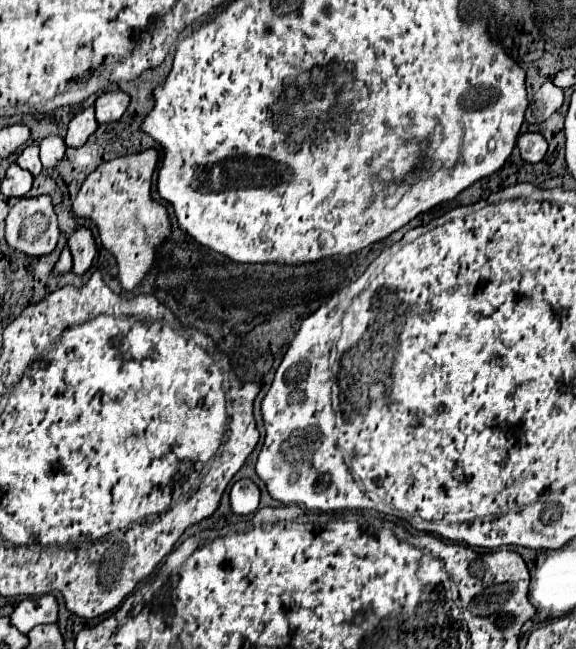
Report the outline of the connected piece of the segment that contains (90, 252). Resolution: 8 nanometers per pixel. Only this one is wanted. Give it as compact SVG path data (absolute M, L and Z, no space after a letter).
M78 227L78 231L68 239L68 249L74 257L72 271L82 277L92 267L92 261L96 257L96 243L92 233L84 227Z

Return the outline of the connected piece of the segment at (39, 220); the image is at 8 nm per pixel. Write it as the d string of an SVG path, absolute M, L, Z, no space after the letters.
M48 195L22 197L6 217L6 241L12 249L40 257L56 249L60 231Z

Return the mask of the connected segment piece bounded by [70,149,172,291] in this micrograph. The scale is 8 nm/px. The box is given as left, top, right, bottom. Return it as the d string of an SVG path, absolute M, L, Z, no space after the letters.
M156 149L128 153L124 157L106 161L86 177L76 199L72 201L70 215L76 221L92 221L98 227L104 249L116 257L118 281L124 291L132 291L146 279L156 261L156 249L162 247L172 233L168 209L150 195L156 165Z

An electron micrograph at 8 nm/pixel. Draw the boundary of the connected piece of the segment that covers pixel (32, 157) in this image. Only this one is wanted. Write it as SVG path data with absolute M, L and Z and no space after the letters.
M30 145L30 147L26 147L26 149L20 153L20 157L18 157L16 163L18 163L22 169L30 171L34 177L40 175L40 171L42 171L42 163L40 163L40 155L38 155L38 145Z

